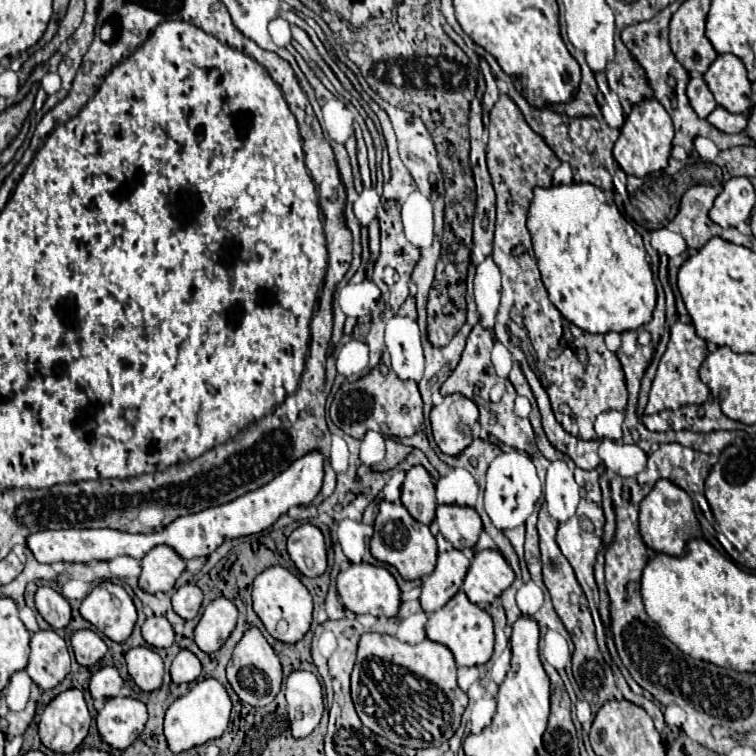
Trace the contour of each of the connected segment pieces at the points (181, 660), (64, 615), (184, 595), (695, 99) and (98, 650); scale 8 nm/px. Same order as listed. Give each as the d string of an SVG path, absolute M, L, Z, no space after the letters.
M180 650L170 666L170 674L176 684L190 684L200 676L200 672L202 664L190 650Z
M40 586L36 590L36 610L40 612L40 616L54 628L66 628L70 622L70 604L68 600L56 592L54 588L48 586Z
M192 584L180 586L172 596L172 608L184 620L192 620L200 612L200 606L202 606L202 590L198 586Z
M692 72L692 76L690 76L688 98L690 98L690 106L694 108L694 112L700 118L706 118L718 106L712 92L710 92L710 88L704 82L704 76L698 74L698 72Z
M78 630L72 634L72 650L76 656L76 662L80 666L94 666L96 662L100 662L104 658L104 654L108 652L104 640L92 632L92 630Z

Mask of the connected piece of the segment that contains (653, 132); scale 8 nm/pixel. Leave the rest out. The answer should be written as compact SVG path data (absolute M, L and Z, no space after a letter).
M650 98L650 100L644 100L642 104L636 104L632 108L630 116L626 118L626 122L620 130L620 138L614 142L612 154L614 154L614 160L618 162L618 166L626 174L644 178L646 174L664 170L668 166L668 158L670 158L670 150L672 150L672 138L674 138L674 126L672 126L668 112L662 108L660 102Z

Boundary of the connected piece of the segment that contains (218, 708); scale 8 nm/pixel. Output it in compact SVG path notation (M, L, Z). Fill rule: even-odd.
M204 678L204 680L196 682L196 686L192 686L190 692L180 696L166 712L164 736L166 736L168 748L174 754L180 754L190 748L202 746L208 740L220 738L228 728L230 710L232 710L232 702L228 698L228 692L216 678Z

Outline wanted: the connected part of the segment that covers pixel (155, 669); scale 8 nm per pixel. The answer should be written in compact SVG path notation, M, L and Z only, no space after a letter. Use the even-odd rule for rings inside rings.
M132 648L126 654L126 666L128 674L136 682L136 686L144 692L158 690L162 686L162 676L164 676L164 664L158 652L152 648Z

